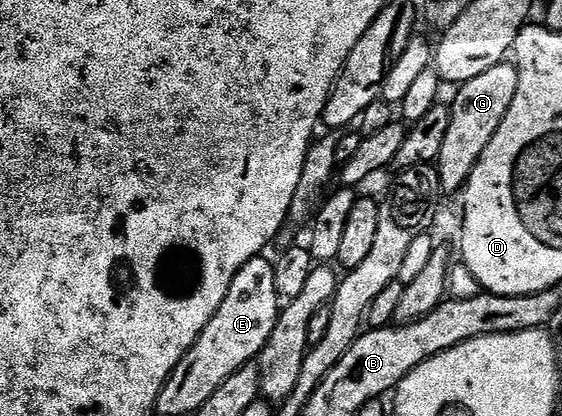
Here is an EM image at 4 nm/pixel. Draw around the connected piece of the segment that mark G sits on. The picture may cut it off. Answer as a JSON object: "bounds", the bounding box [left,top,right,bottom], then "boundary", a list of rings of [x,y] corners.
{"bounds":[434,62,518,194],"boundary":[[[512,62],[490,66],[490,70],[478,74],[478,78],[470,78],[459,85],[455,92],[456,97],[450,100],[450,127],[442,142],[442,154],[434,165],[438,170],[440,191],[444,194],[459,193],[463,189],[486,146],[490,146],[490,138],[498,134],[502,118],[506,118],[506,110],[510,110],[510,102],[514,102],[514,94],[518,94],[518,70]]]}

